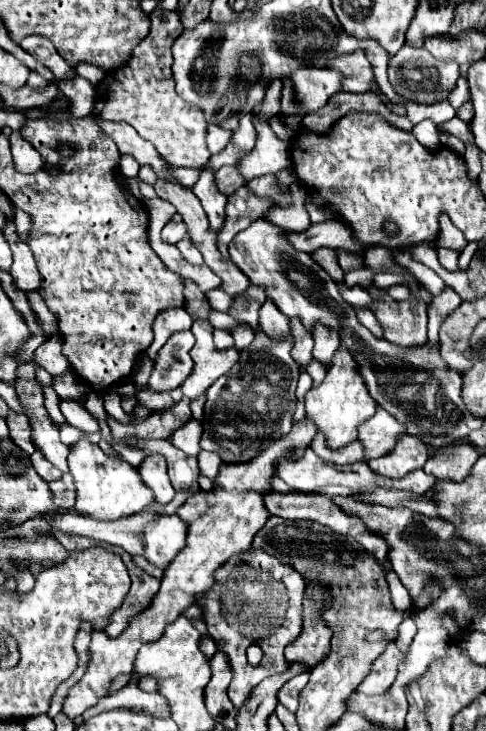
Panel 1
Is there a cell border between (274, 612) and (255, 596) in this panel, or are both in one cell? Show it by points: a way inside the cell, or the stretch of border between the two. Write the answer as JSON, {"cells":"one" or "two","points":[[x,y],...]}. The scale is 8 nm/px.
{"cells":"one","points":[[267,602]]}

